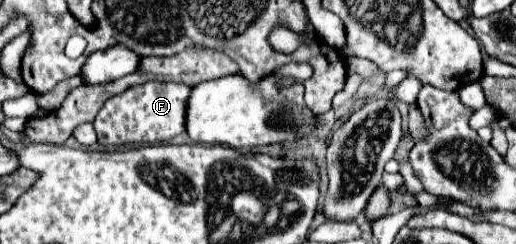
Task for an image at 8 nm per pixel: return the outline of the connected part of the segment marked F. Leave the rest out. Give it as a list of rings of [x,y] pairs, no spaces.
[[[147,81],[145,85],[129,87],[127,91],[111,97],[97,113],[93,127],[97,143],[103,147],[119,147],[133,143],[167,143],[185,131],[185,103],[189,87],[183,83]]]

